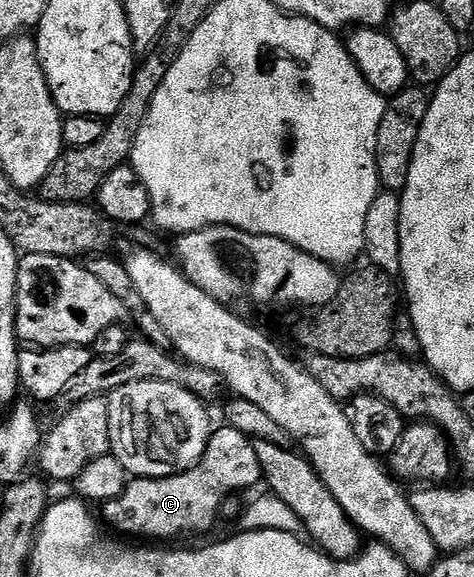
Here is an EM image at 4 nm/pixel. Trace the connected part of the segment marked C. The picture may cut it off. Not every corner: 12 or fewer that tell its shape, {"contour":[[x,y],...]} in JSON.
{"contour":[[214,428],[194,469],[104,502],[126,538],[205,533],[262,480],[250,438]]}

